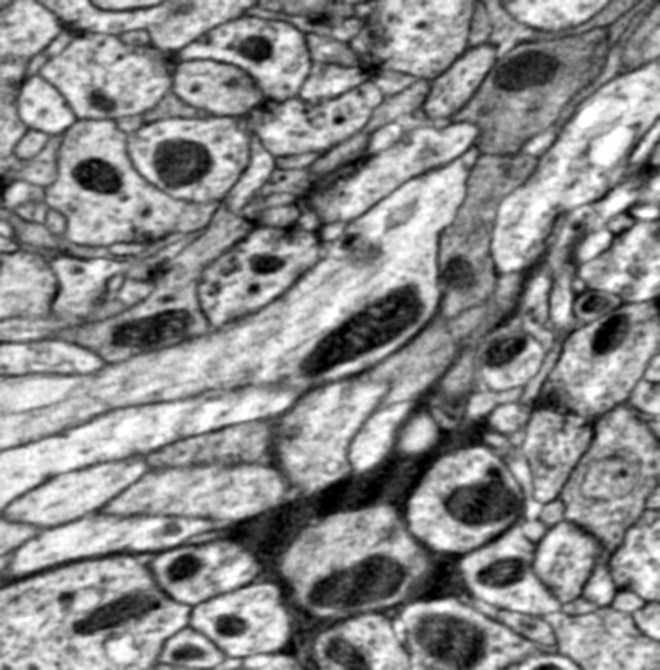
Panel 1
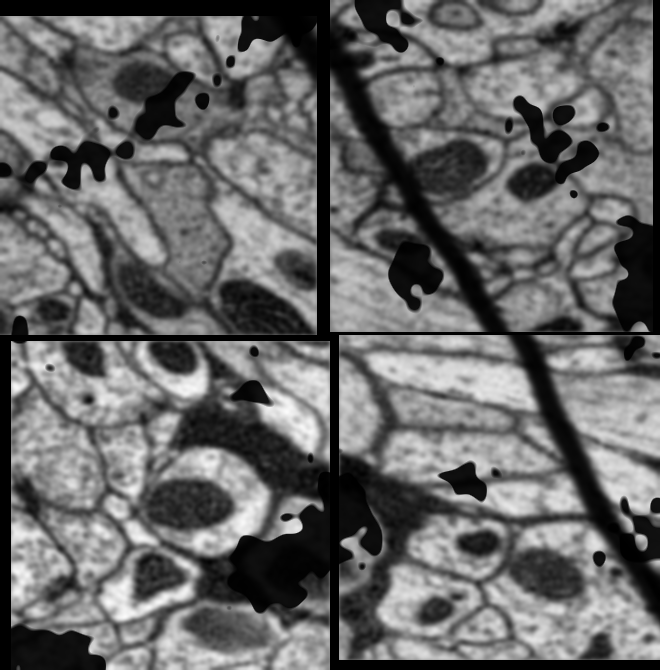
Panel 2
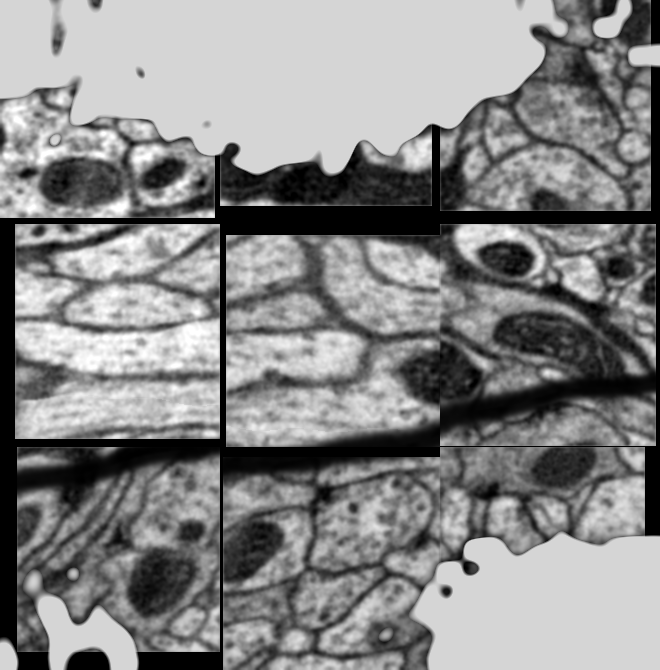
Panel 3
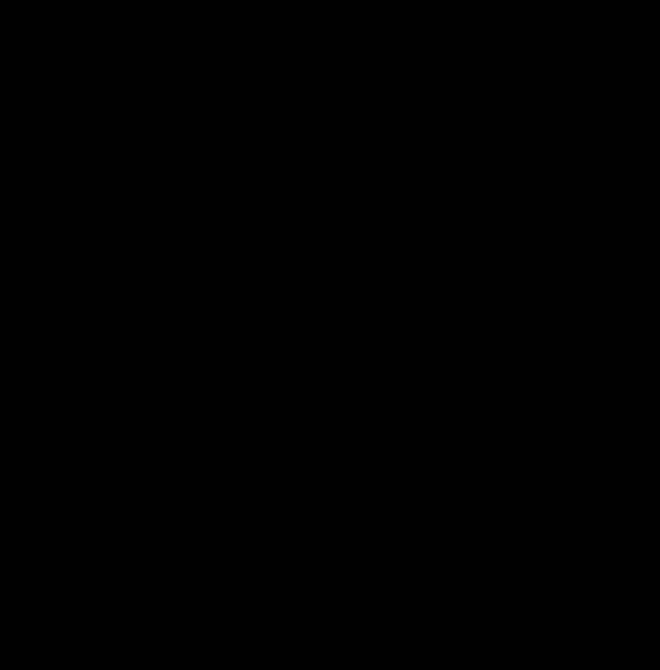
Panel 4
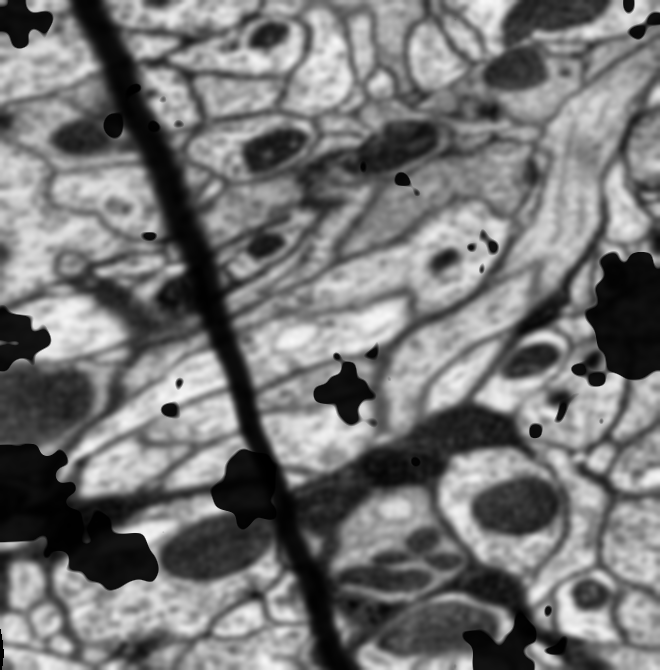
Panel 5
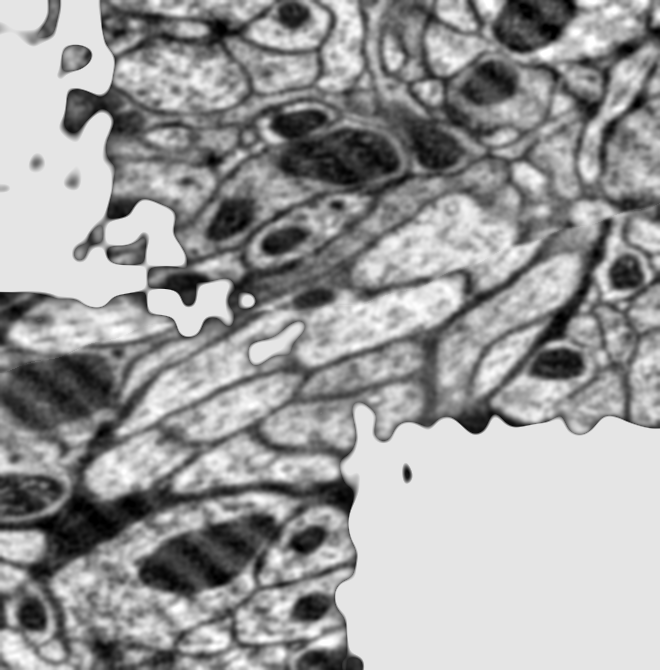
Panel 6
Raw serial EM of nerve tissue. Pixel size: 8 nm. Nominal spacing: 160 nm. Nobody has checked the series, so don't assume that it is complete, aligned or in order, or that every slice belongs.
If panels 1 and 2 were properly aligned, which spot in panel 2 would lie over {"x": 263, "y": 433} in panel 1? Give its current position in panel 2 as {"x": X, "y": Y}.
{"x": 422, "y": 412}

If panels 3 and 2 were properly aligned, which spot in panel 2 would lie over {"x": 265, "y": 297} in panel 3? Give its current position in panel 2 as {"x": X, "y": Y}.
{"x": 409, "y": 413}

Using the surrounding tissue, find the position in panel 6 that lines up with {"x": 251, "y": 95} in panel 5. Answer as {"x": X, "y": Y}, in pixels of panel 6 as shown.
{"x": 277, "y": 76}

